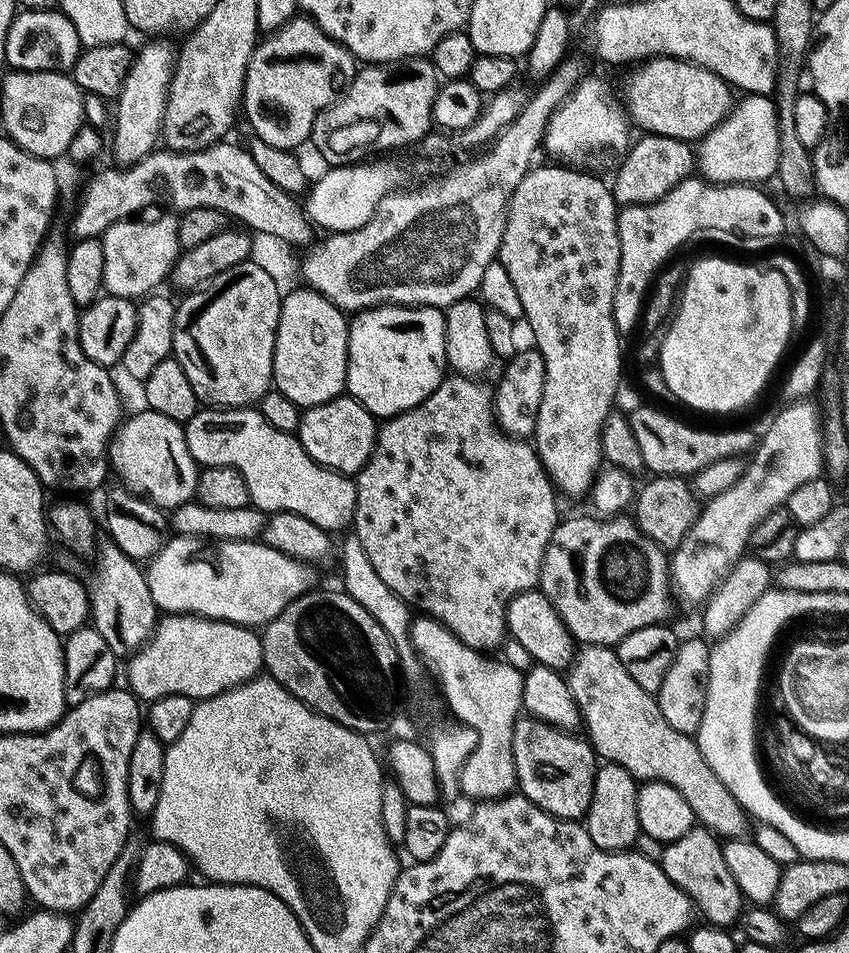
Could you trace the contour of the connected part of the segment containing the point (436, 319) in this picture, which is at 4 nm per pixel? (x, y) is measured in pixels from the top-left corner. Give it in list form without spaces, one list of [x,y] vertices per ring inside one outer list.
[[[381,304],[378,308],[366,308],[363,312],[355,313],[348,325],[348,382],[346,385],[347,395],[354,397],[366,410],[370,410],[377,418],[396,416],[400,412],[410,410],[418,406],[430,394],[434,394],[436,387],[444,381],[446,375],[446,363],[444,359],[444,315],[438,308],[426,308],[423,306],[409,306],[407,304]]]

